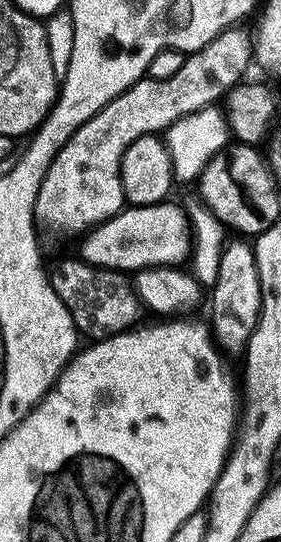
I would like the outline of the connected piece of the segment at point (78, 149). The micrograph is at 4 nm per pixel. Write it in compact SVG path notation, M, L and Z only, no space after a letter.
M244 28L228 29L222 37L215 39L205 49L190 53L183 63L183 71L175 75L175 79L155 81L146 79L131 87L119 99L115 99L95 119L88 121L83 128L63 147L63 151L55 159L37 200L36 220L42 226L54 229L57 233L79 233L85 235L91 229L117 217L126 208L124 181L121 178L122 169L126 165L125 156L128 148L136 140L144 136L161 135L173 124L179 123L187 116L195 115L204 109L224 102L234 88L246 80L245 72L255 61L255 41L252 36L244 33Z

